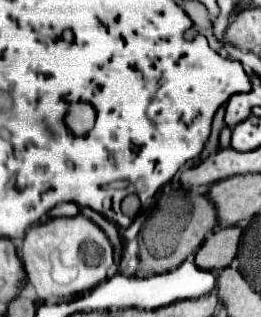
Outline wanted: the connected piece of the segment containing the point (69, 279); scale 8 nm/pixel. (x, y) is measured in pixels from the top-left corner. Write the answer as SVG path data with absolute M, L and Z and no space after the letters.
M57 217L41 225L33 225L23 239L19 251L29 283L35 287L41 301L65 299L83 291L97 287L107 277L107 269L113 265L113 245L105 231L97 227L91 219L77 217Z

